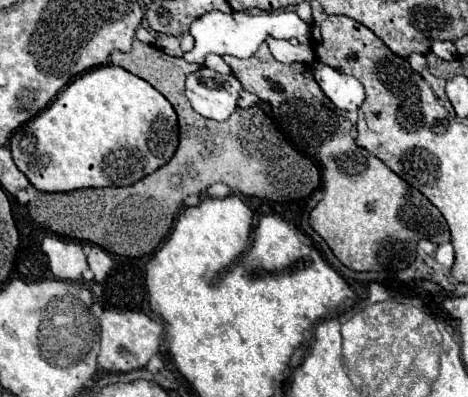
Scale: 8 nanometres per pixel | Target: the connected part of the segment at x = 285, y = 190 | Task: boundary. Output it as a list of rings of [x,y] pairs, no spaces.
[[[138,39],[134,41],[134,45],[128,53],[114,51],[110,55],[110,61],[114,65],[124,67],[126,71],[132,71],[140,79],[152,83],[152,87],[156,87],[172,103],[174,111],[178,113],[178,123],[180,123],[180,145],[178,145],[174,157],[164,167],[160,167],[160,171],[146,175],[144,179],[140,179],[140,183],[134,183],[128,187],[104,187],[104,189],[76,189],[76,191],[68,191],[68,193],[44,193],[44,191],[38,191],[32,185],[28,185],[26,191],[30,195],[30,201],[28,201],[30,217],[34,221],[38,221],[40,225],[44,225],[46,229],[50,229],[52,233],[68,237],[68,239],[96,243],[98,247],[102,247],[104,251],[114,253],[114,255],[144,257],[144,255],[150,255],[160,245],[160,241],[164,241],[164,237],[168,235],[168,231],[172,227],[174,215],[180,209],[180,205],[184,203],[184,199],[188,195],[206,193],[206,189],[218,181],[230,185],[234,191],[238,191],[242,195],[268,197],[272,201],[304,199],[304,197],[310,197],[312,191],[320,185],[320,173],[318,173],[316,165],[310,159],[306,159],[304,155],[300,155],[298,151],[294,151],[286,143],[286,139],[276,129],[272,119],[258,105],[248,107],[248,109],[238,107],[230,115],[230,119],[224,123],[218,123],[218,121],[212,121],[212,119],[198,115],[192,109],[192,105],[188,103],[188,97],[184,95],[184,77],[192,71],[198,71],[200,65],[186,63],[184,59],[178,59],[178,57],[170,57],[164,51],[160,51],[158,47],[140,43]]]

